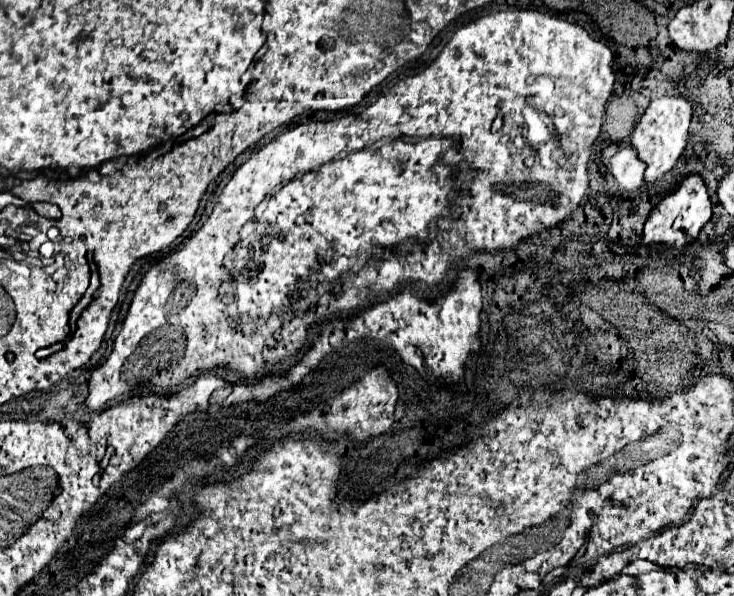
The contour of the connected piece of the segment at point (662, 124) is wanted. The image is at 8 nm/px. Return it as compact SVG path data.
M661 97L661 99L655 99L647 107L645 115L639 119L635 131L631 133L631 141L633 141L633 147L639 151L639 159L647 163L645 181L649 185L661 179L667 171L671 171L679 161L679 157L685 153L685 147L689 141L691 115L693 115L693 103L687 101L685 97Z

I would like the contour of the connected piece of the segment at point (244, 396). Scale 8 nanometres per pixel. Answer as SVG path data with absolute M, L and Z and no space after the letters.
M235 385L231 394L226 399L224 409L228 409L233 405L233 403L248 402L249 399L251 399L251 395L253 395L253 391L251 391L251 385Z

